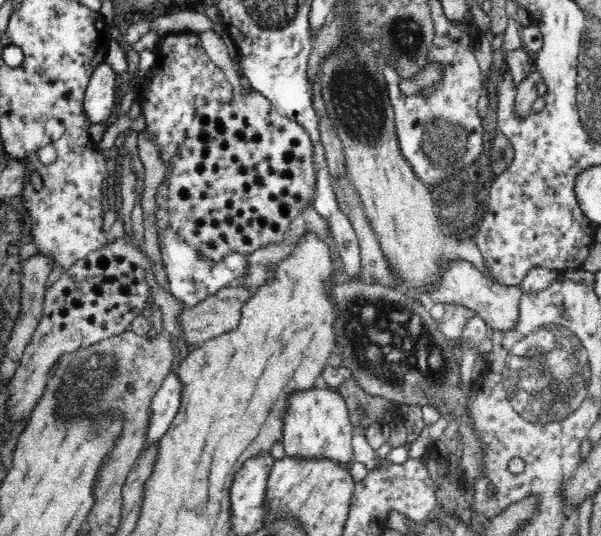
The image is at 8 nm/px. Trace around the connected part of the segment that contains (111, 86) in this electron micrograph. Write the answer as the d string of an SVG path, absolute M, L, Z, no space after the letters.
M100 63L91 73L83 99L83 114L91 123L105 124L115 105L117 76L110 64Z

